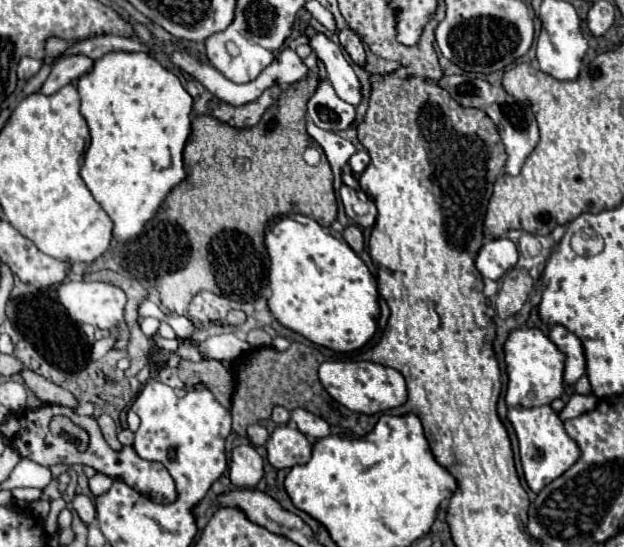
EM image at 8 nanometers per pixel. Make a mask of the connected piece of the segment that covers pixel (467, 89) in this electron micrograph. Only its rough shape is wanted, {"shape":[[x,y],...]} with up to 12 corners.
{"shape":[[477,73],[443,77],[441,87],[493,119],[517,175],[539,143],[531,105]]}

